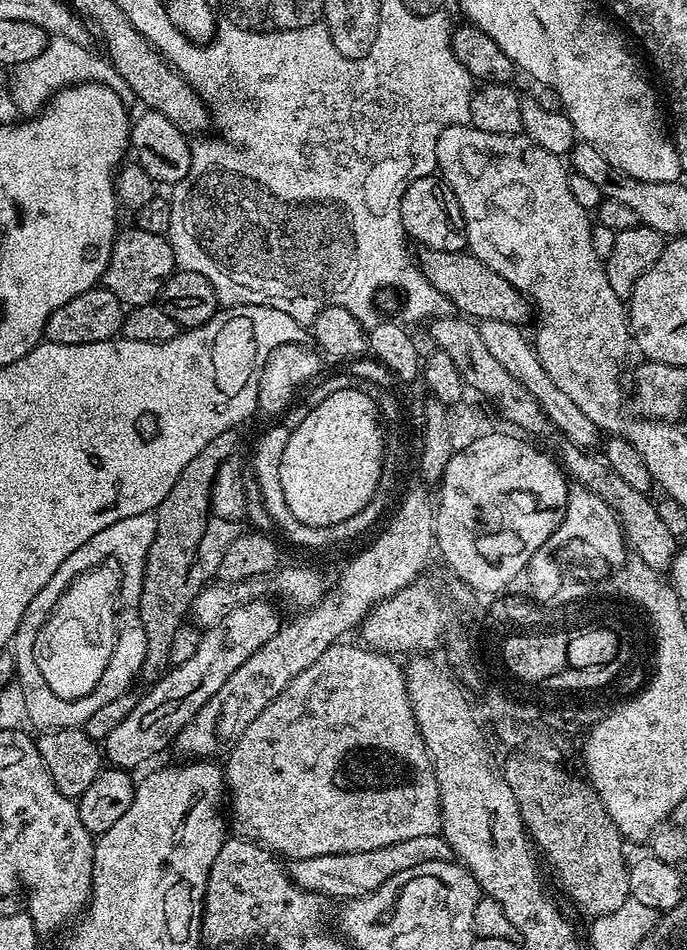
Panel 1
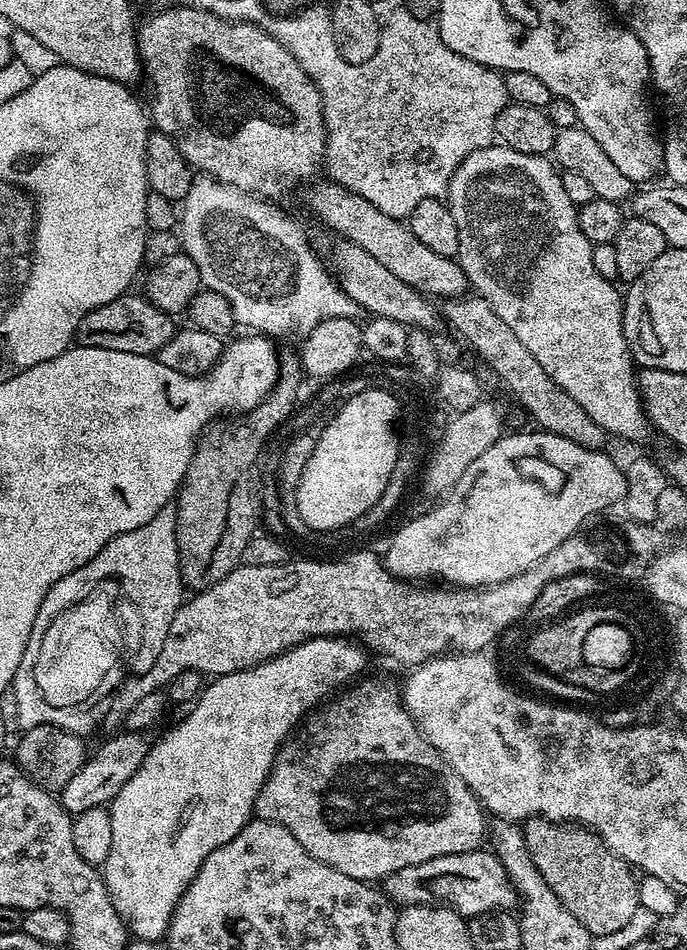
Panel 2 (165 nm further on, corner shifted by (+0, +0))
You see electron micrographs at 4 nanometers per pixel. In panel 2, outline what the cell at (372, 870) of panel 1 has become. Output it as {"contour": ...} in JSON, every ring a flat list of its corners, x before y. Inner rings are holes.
{"contour":[[488,850,446,854,442,858,430,858,430,862,406,866,384,877,382,891,397,906,437,904,453,908,465,918,483,912,512,910,518,904,516,889,509,882,500,859]]}

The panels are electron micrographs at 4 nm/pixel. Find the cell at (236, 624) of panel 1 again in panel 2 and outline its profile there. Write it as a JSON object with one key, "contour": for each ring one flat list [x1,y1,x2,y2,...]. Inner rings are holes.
{"contour":[[121,732,122,734,106,741,94,754,89,755,78,773,61,789,58,799,69,815,75,816,84,810,109,805,118,791,134,776,145,760,151,743,143,733]]}

